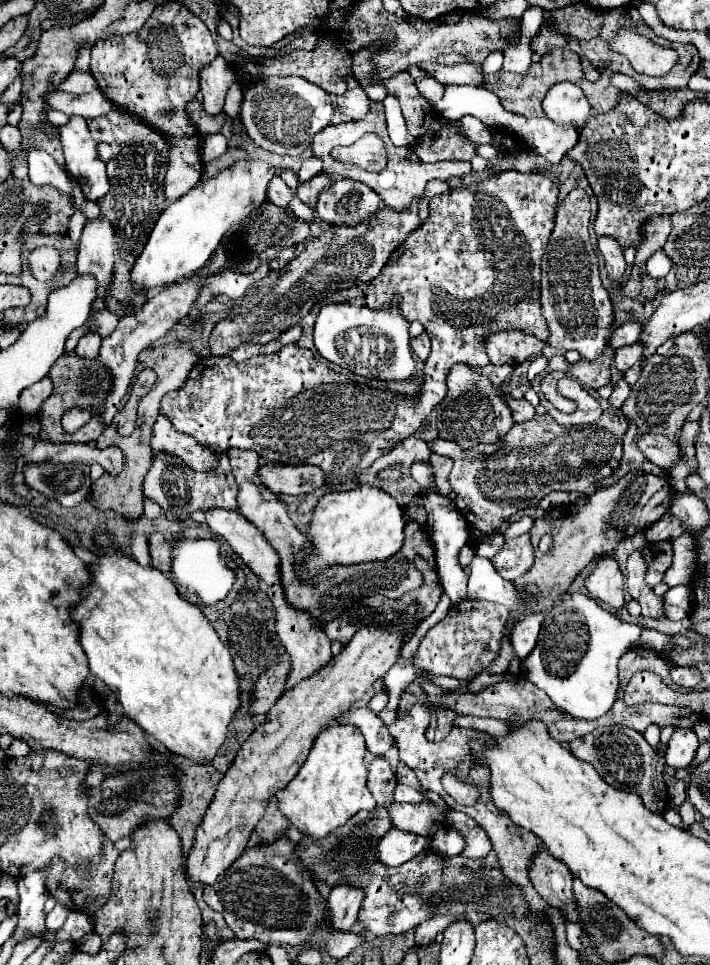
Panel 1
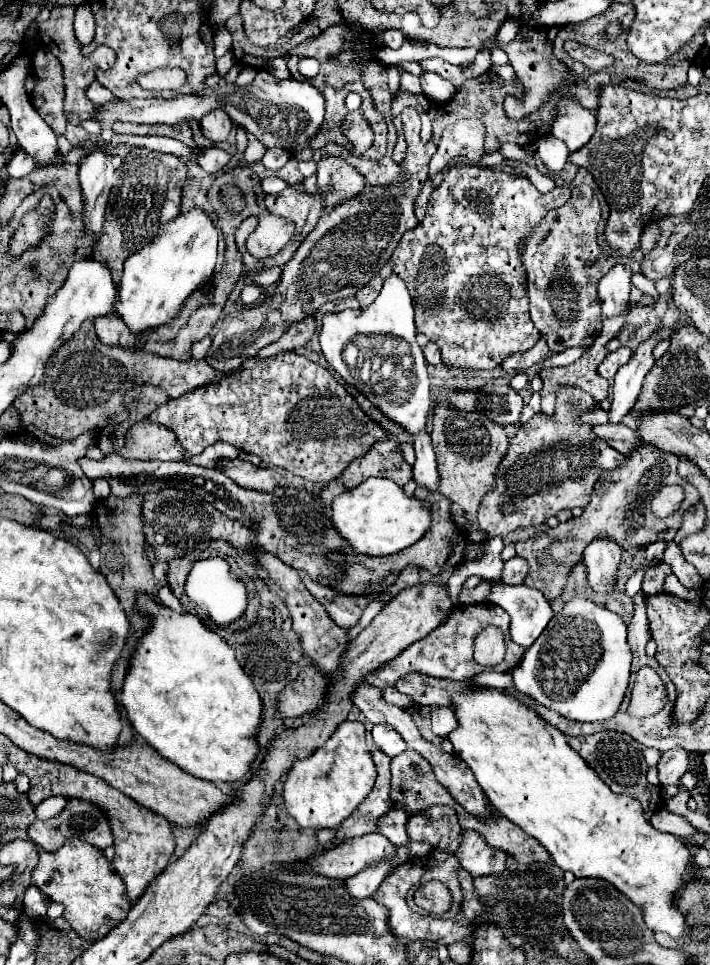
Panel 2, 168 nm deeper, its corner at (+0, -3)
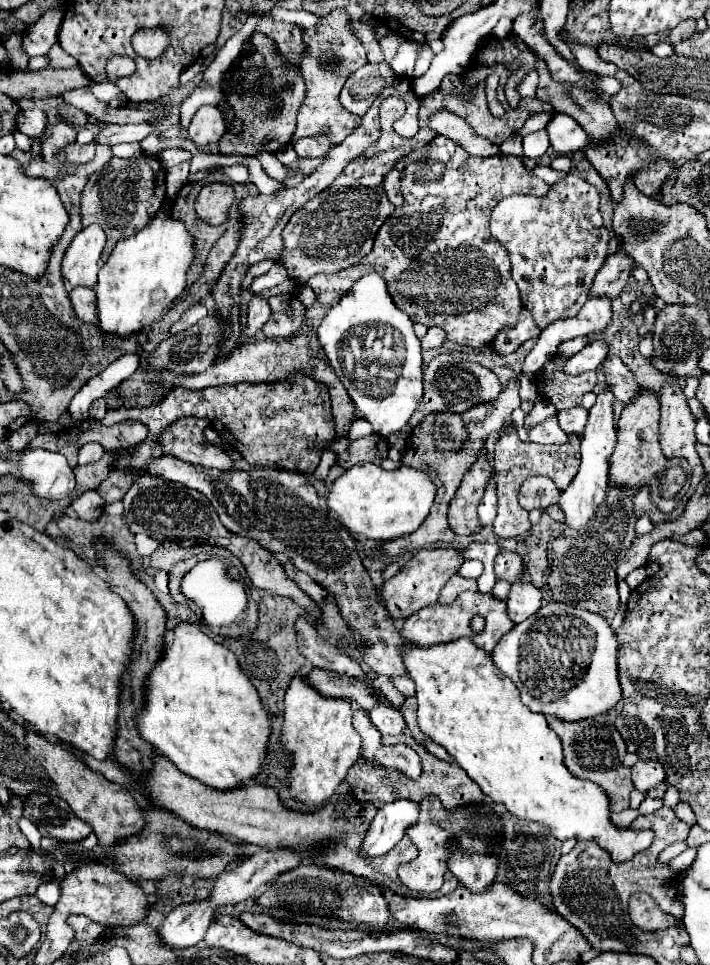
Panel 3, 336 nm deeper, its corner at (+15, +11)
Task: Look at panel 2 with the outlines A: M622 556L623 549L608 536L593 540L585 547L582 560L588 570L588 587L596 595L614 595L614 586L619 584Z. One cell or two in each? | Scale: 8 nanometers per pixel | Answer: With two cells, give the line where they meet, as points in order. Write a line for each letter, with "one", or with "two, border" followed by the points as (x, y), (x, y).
A: one

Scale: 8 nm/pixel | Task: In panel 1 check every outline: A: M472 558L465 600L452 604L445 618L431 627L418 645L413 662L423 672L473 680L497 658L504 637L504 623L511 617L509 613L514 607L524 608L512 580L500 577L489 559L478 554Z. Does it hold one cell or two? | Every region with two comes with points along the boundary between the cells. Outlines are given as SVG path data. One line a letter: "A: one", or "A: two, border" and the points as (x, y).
A: two, border (466, 598), (498, 601), (511, 610)

